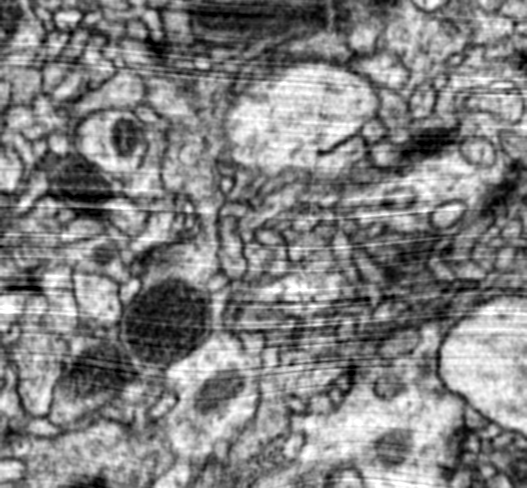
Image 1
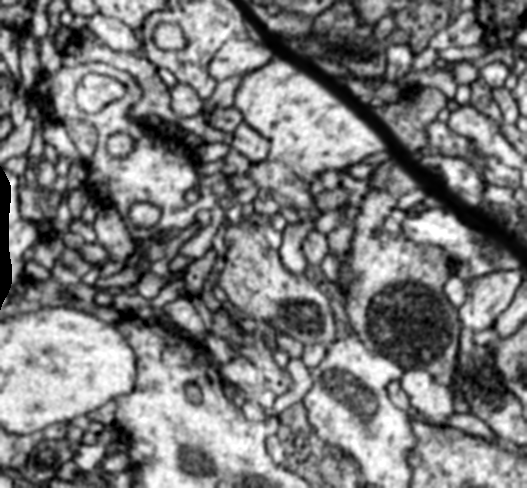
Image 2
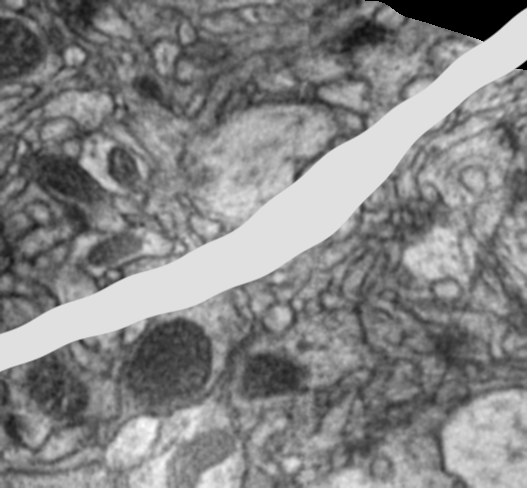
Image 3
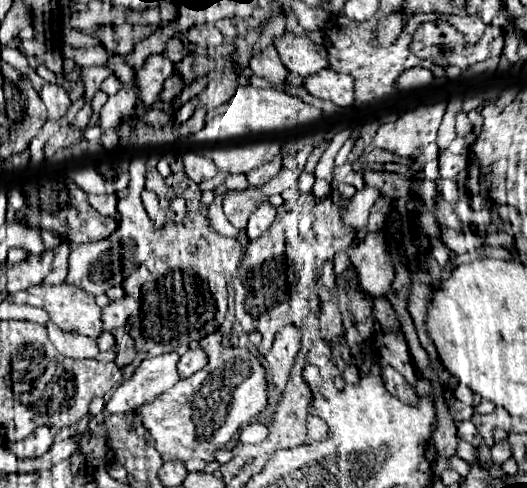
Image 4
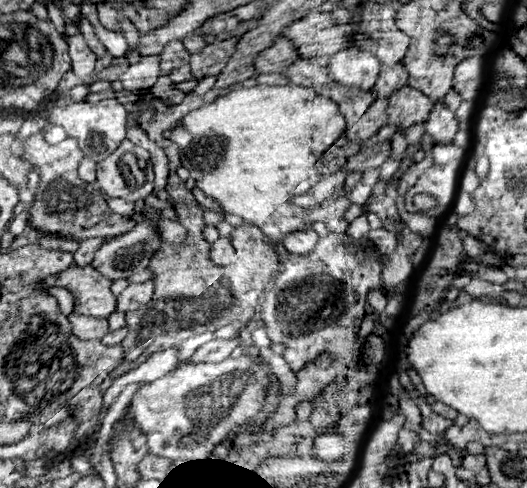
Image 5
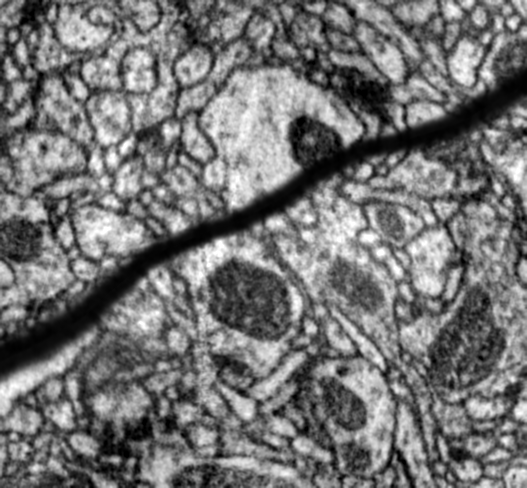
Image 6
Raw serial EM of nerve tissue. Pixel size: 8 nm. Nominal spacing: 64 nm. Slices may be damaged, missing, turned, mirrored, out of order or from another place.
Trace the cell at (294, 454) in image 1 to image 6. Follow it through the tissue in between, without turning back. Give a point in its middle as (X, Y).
(200, 437)

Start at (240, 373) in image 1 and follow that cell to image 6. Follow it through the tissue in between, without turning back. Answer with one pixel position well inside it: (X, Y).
(361, 415)

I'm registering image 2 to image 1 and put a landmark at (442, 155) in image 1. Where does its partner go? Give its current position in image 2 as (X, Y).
(161, 151)

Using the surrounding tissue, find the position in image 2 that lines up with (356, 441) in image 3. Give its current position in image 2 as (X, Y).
(215, 370)

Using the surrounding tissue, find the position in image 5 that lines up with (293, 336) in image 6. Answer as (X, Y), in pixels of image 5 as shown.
(272, 342)

